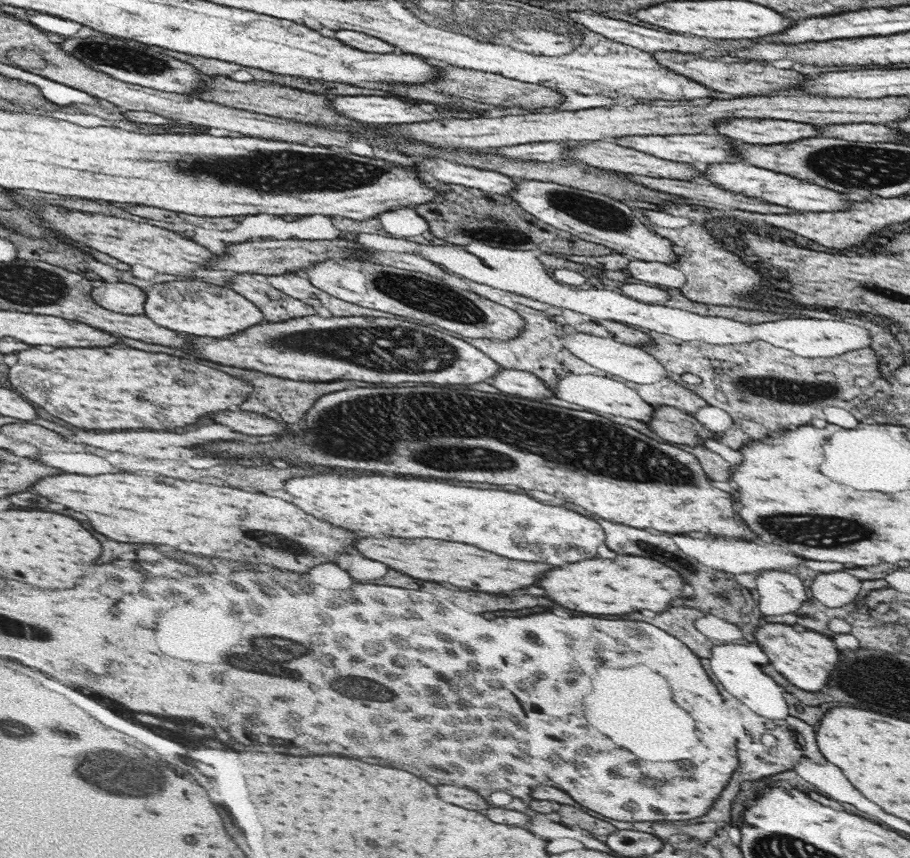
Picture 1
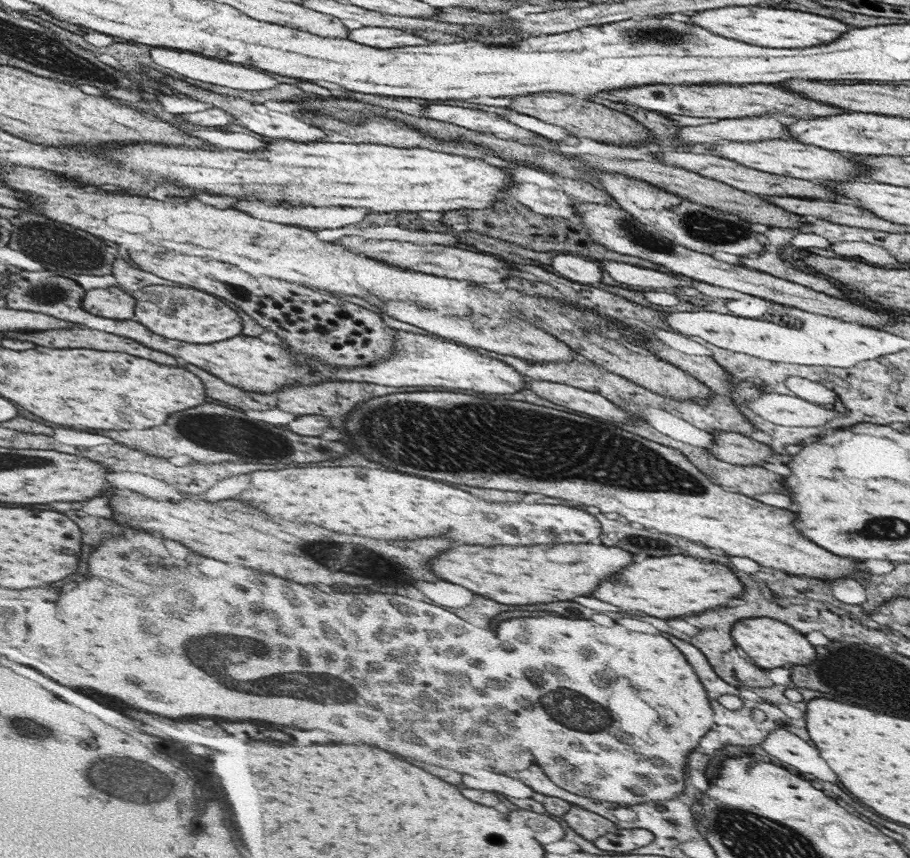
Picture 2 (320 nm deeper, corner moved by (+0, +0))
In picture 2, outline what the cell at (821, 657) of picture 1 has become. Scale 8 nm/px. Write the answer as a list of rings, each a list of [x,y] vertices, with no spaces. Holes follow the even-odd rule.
[[[744,618],[738,620],[732,628],[732,638],[736,646],[752,664],[763,670],[772,670],[793,665],[808,665],[816,658],[815,648],[804,638],[804,634],[796,632],[784,622],[772,620],[772,618]]]

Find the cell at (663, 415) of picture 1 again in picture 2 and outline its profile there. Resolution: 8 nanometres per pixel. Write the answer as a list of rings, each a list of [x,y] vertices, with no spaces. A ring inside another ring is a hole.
[[[712,432],[716,442],[708,451],[718,460],[736,466],[756,466],[773,455],[771,448],[752,437],[736,432]]]

